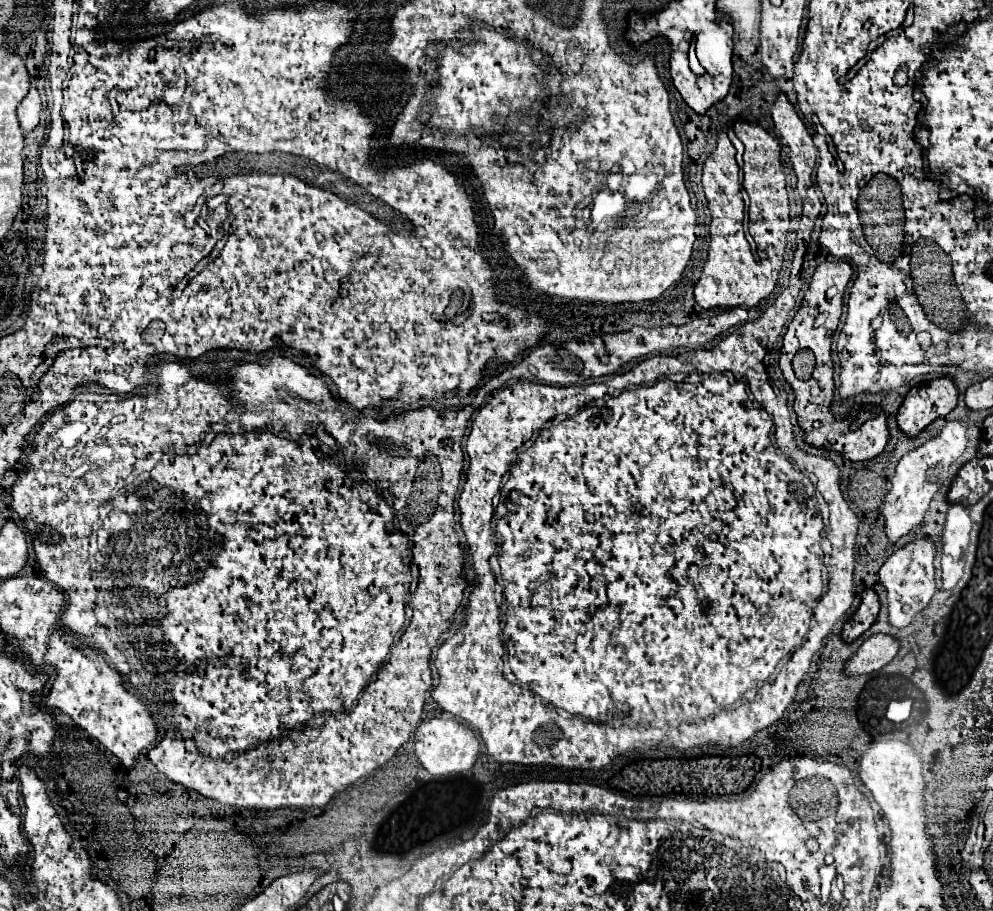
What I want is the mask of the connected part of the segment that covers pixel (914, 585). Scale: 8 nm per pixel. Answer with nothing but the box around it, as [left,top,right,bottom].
[880,537,936,627]

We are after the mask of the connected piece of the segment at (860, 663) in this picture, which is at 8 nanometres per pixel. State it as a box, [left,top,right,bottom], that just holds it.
[844,633,900,675]

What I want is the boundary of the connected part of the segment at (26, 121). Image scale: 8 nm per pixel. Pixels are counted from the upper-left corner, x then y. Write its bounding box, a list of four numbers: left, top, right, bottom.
[16,87,40,133]

